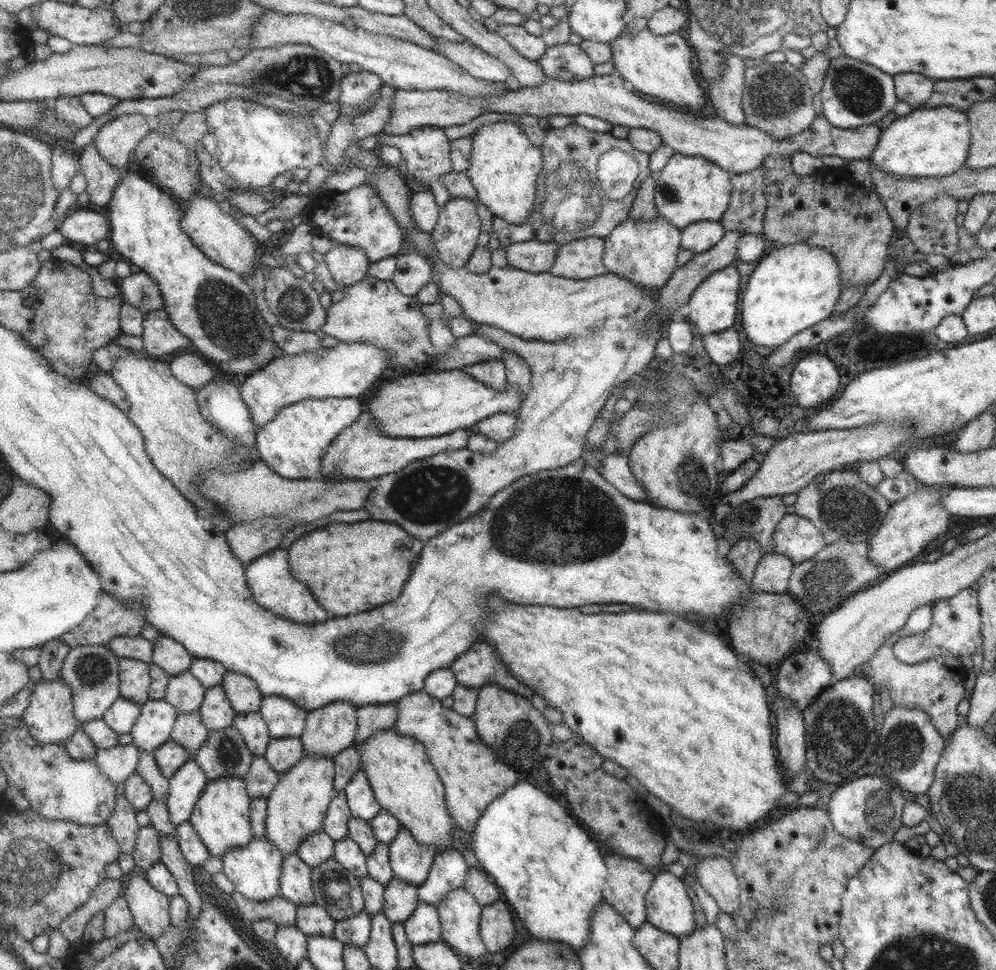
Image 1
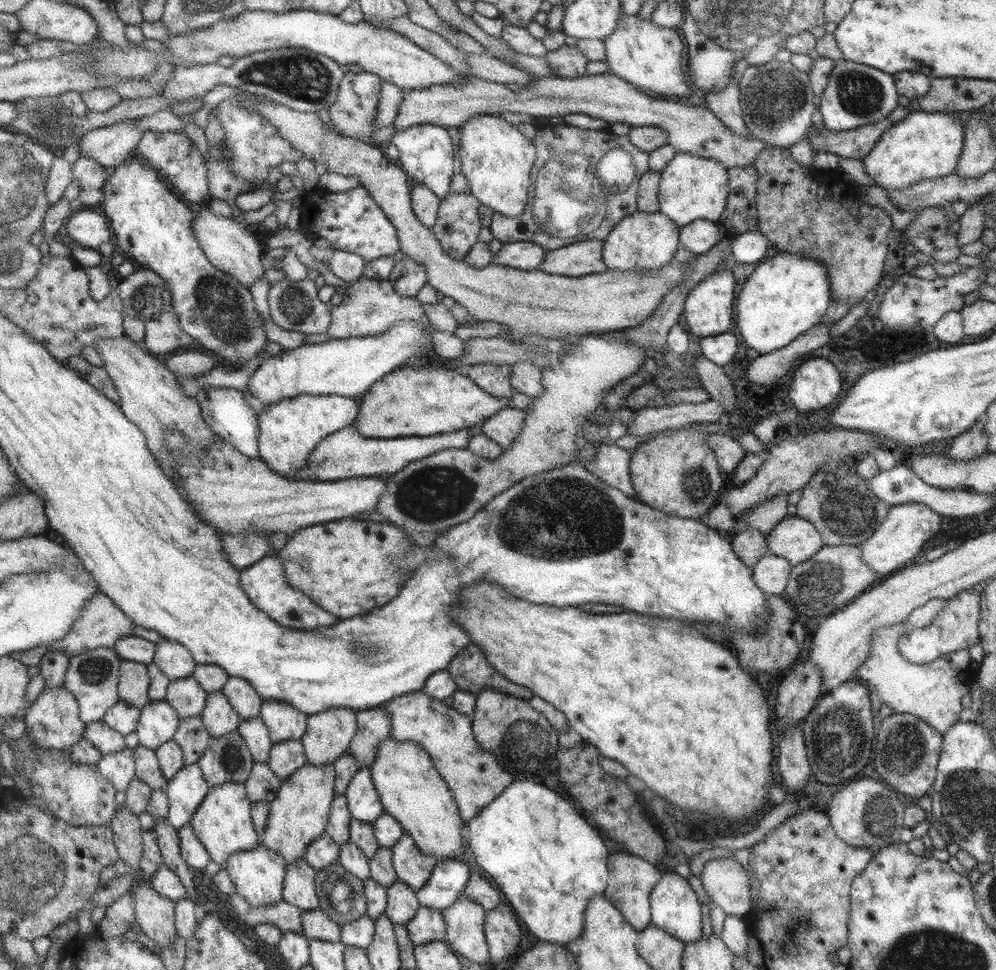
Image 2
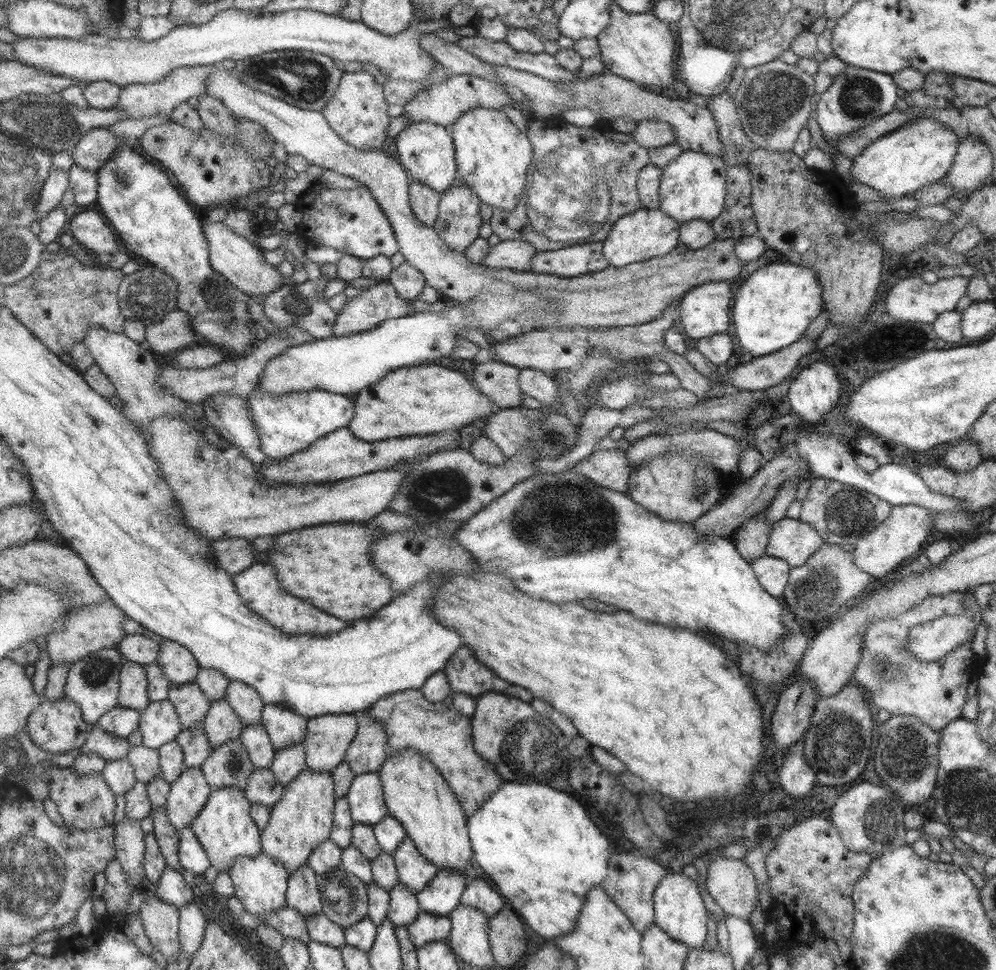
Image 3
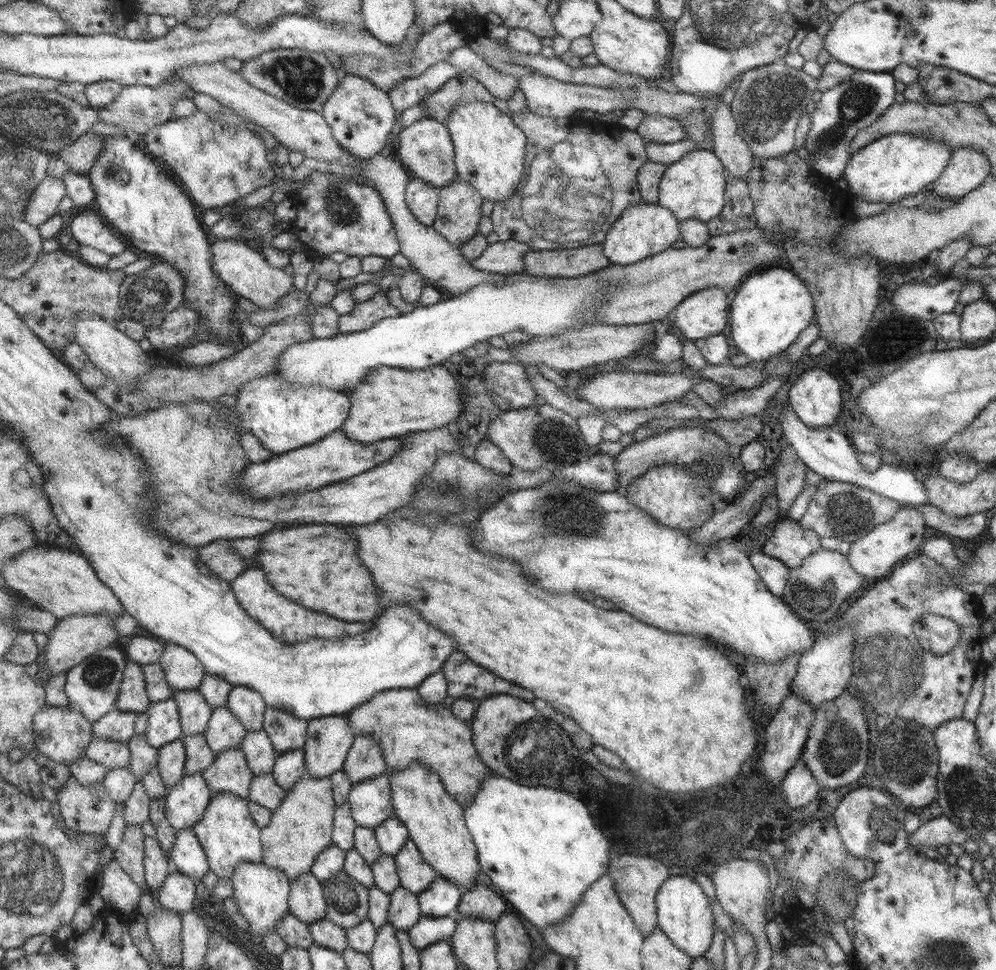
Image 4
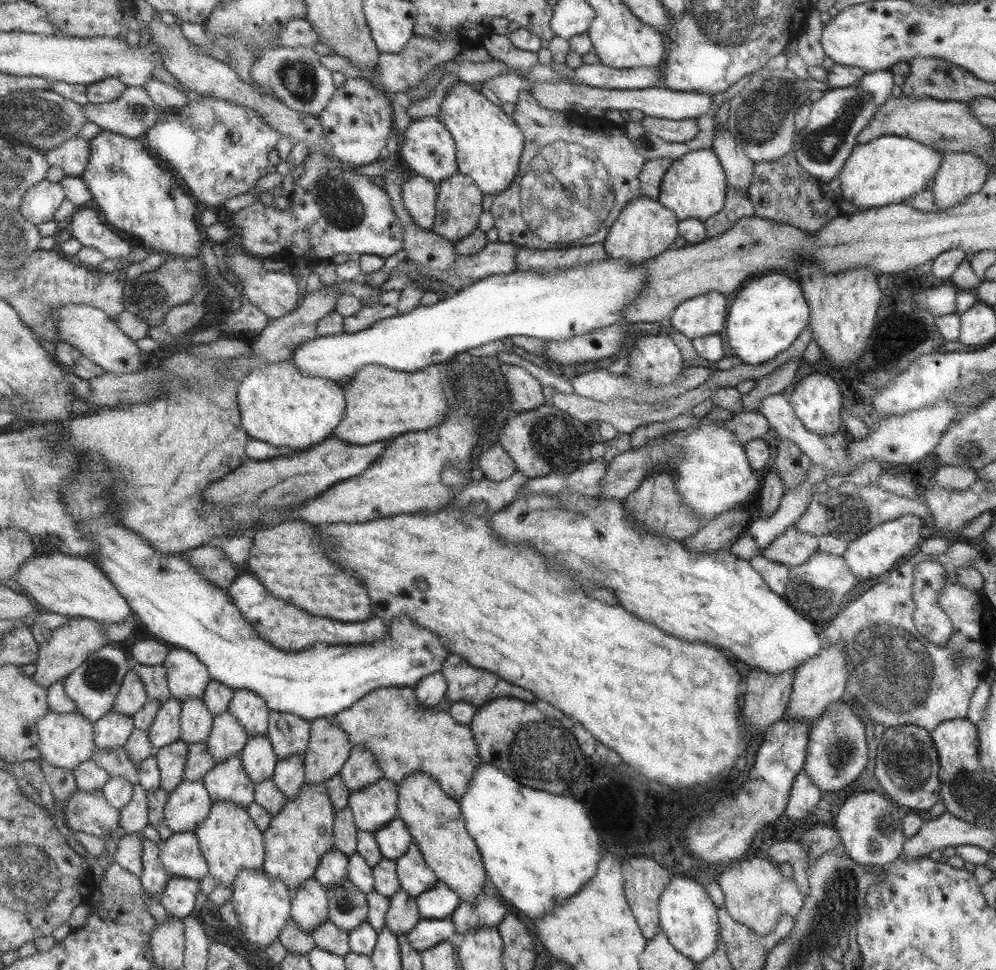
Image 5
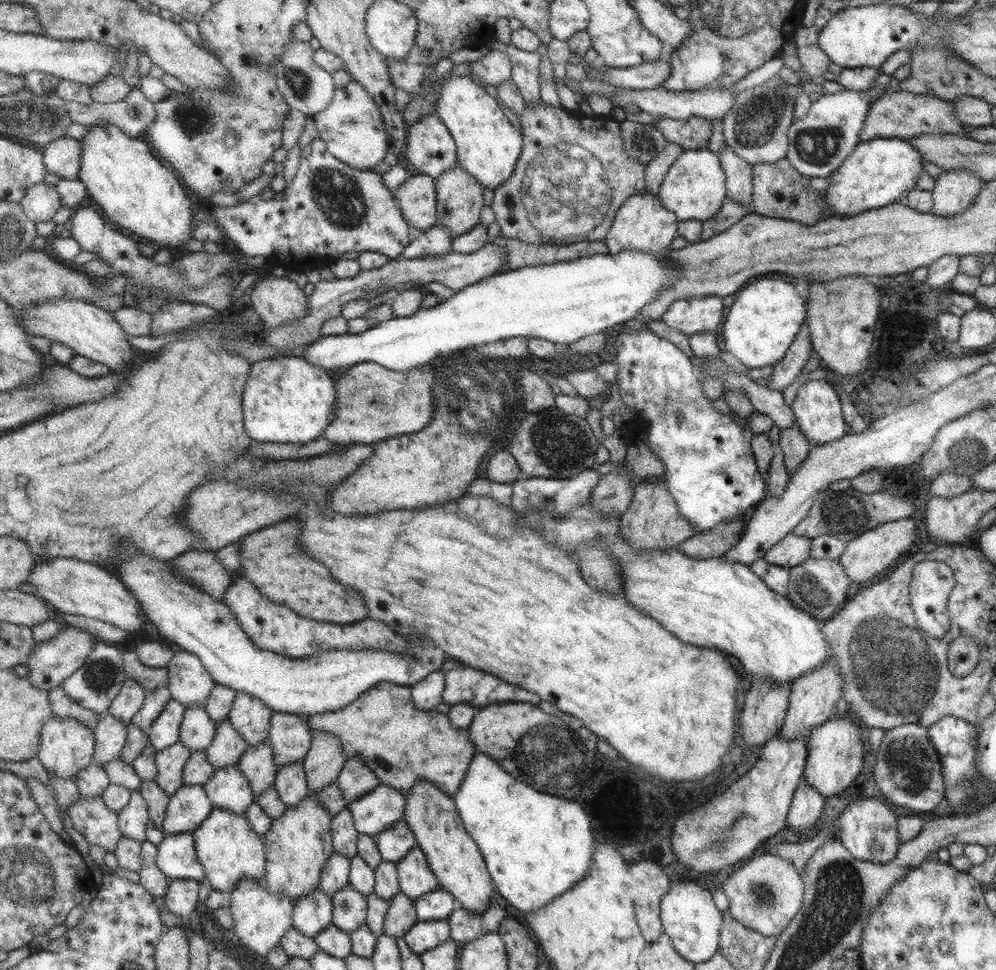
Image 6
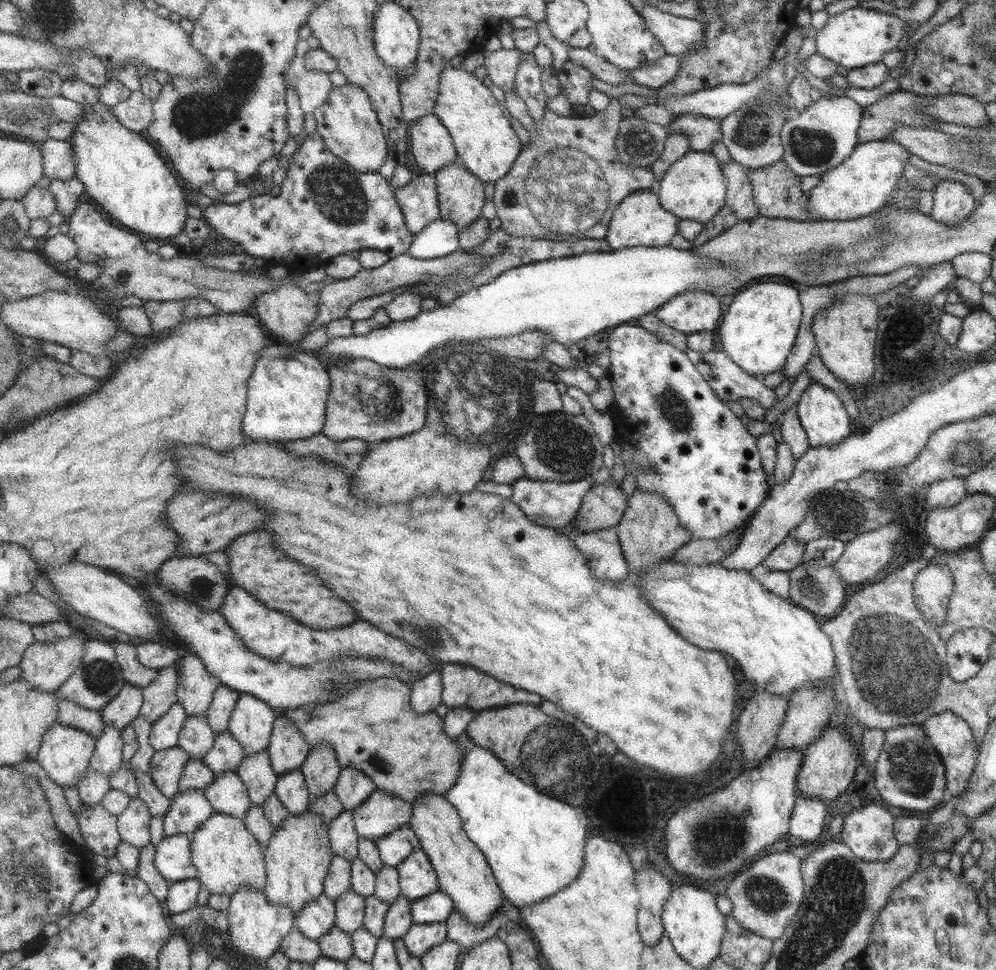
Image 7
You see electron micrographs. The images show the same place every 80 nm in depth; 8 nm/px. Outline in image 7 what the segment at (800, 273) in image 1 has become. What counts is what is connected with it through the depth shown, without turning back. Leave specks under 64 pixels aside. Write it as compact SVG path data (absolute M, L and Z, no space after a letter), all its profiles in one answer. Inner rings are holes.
M759 282L739 292L719 324L717 334L722 351L751 376L762 378L765 374L781 371L801 327L801 305L797 292L787 284Z

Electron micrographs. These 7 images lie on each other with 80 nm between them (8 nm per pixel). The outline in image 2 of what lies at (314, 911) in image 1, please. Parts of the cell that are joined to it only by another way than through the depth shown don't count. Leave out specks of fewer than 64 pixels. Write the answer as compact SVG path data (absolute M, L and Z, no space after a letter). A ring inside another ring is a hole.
M321 908L302 911L304 934L307 938L324 941L341 941L341 925Z

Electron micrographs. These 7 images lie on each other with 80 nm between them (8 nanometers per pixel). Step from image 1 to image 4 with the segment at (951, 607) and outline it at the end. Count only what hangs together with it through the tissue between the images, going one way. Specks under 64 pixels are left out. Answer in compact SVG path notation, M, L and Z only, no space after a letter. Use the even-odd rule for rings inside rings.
M925 612L913 624L911 630L919 647L935 656L943 656L958 643L960 628L955 621Z

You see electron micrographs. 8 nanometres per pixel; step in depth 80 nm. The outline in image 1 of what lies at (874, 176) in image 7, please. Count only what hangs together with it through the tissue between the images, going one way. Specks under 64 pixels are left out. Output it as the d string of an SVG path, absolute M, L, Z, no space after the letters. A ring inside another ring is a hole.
M950 106L912 109L881 130L878 143L868 159L870 164L890 175L941 177L961 170L970 154L970 123L966 111Z

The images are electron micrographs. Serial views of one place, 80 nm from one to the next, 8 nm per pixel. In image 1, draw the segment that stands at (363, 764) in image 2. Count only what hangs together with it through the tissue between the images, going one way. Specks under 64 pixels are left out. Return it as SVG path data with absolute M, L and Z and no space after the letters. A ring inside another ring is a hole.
M369 703L358 708L358 736L355 748L363 742L367 742L375 732L384 729L394 729L399 720L400 712L398 704L395 703Z

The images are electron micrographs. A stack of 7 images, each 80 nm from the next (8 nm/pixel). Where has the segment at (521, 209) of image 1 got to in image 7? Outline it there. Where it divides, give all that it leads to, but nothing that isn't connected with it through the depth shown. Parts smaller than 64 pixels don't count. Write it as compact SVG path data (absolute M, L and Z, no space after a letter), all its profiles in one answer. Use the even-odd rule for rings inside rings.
M449 65L442 72L440 95L435 114L447 127L457 161L484 183L495 182L506 176L513 160L520 154L519 140L509 128L509 120L501 114L497 100L491 96L489 86L485 88L469 72Z

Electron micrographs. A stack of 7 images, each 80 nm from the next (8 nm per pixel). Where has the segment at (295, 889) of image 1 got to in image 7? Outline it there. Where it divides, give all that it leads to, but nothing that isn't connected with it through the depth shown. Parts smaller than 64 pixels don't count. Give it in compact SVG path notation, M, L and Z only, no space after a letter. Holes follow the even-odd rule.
M323 893L295 915L296 929L307 938L318 941L336 926L336 900Z

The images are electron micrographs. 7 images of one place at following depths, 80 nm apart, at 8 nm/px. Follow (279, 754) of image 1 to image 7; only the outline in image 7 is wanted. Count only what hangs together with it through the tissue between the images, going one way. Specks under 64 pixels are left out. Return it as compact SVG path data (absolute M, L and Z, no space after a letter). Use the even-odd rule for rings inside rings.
M301 769L279 775L275 794L291 815L298 815L310 809L310 789L307 786L306 776Z

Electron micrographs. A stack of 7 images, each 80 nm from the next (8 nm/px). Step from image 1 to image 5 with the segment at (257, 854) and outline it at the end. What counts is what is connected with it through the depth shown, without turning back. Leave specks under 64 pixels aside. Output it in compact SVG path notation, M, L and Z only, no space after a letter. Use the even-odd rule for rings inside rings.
M243 870L233 884L232 903L239 915L242 932L249 942L267 948L279 939L283 927L292 918L293 892L283 879L274 879L266 872L259 870Z

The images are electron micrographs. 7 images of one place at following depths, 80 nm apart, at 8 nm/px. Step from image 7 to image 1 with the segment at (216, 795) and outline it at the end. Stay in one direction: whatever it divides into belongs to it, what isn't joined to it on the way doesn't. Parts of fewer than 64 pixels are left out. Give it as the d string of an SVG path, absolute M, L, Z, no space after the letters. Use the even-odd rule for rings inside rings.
M231 727L209 732L209 740L199 747L194 760L209 780L245 778L255 757L239 729Z

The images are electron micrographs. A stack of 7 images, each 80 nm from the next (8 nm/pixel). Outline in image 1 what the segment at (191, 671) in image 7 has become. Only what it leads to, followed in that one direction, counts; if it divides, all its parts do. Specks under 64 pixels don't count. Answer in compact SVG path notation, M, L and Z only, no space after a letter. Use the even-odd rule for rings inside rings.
M161 634L154 640L152 662L166 670L171 677L189 671L193 659L186 647L174 638Z

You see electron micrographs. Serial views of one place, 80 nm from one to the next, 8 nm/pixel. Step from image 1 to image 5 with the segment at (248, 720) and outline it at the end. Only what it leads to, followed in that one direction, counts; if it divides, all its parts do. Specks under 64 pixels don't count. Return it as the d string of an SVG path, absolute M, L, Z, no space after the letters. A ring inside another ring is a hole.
M268 736L250 738L241 756L243 766L255 785L274 778L279 761Z

